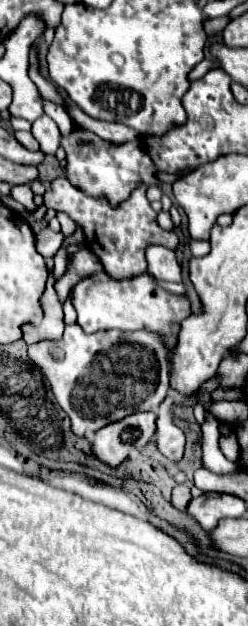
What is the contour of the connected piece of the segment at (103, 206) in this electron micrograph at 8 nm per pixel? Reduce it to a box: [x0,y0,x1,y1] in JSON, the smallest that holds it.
[45,177,179,279]

